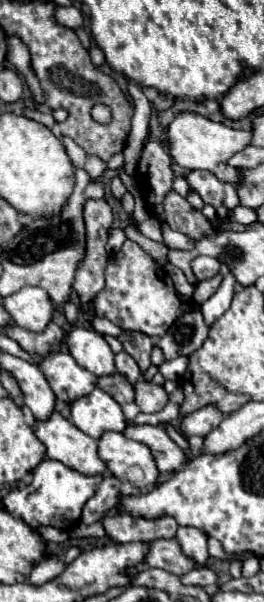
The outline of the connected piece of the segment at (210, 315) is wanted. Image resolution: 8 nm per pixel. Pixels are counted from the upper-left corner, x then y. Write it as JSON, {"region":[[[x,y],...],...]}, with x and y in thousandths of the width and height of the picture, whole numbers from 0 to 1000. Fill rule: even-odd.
{"region":[[[856,453],[826,483],[780,503],[765,503],[765,523],[773,523],[780,540],[811,537],[871,510],[871,500],[879,500],[879,490],[886,490],[886,470],[894,467],[886,467],[879,453]]]}

